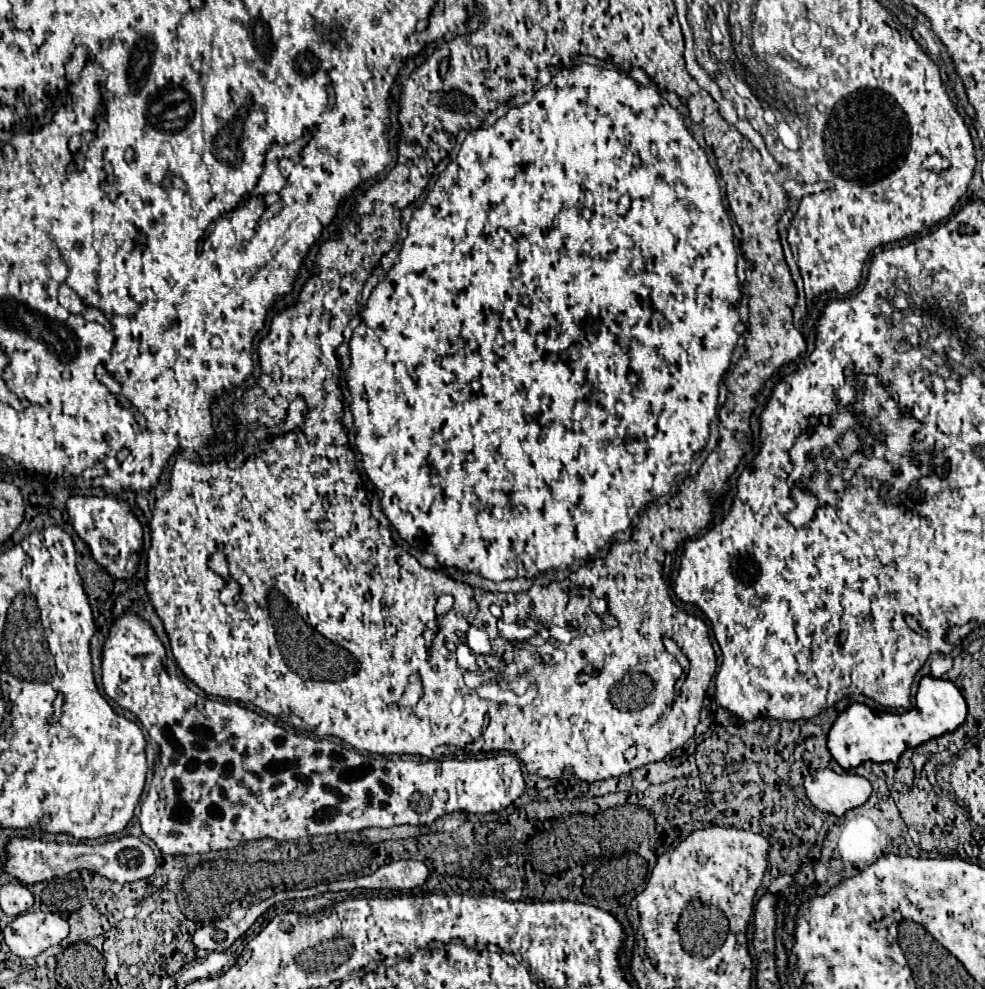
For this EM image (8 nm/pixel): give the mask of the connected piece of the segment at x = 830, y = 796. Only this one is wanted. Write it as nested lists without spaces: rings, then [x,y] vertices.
[[[820,769],[804,781],[806,795],[820,811],[842,817],[846,811],[856,809],[872,795],[872,785],[860,775],[838,775],[832,769]]]

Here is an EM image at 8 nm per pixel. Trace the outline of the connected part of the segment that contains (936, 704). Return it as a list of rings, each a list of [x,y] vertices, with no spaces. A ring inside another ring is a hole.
[[[924,677],[918,687],[916,705],[920,705],[920,713],[906,711],[902,715],[896,713],[874,713],[868,705],[854,703],[844,713],[838,715],[830,733],[828,733],[828,749],[836,763],[842,769],[854,769],[866,761],[872,763],[886,763],[898,761],[900,755],[910,749],[918,747],[930,739],[956,731],[966,719],[966,701],[962,693],[956,689],[952,681]]]

